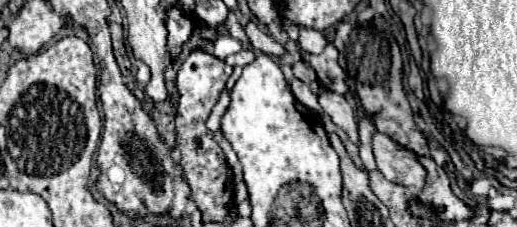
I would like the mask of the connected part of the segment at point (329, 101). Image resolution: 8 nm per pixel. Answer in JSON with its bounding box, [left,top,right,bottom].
[319,92,359,144]

